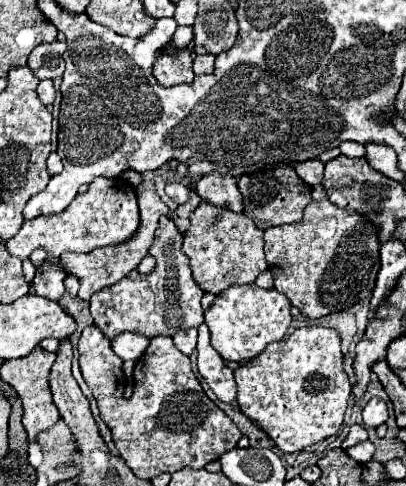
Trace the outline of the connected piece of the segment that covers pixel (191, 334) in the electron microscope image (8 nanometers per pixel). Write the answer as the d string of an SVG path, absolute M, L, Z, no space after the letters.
M188 328L188 330L180 330L176 336L174 336L174 344L180 352L184 354L192 354L196 350L196 338L198 338L198 330L196 328Z

